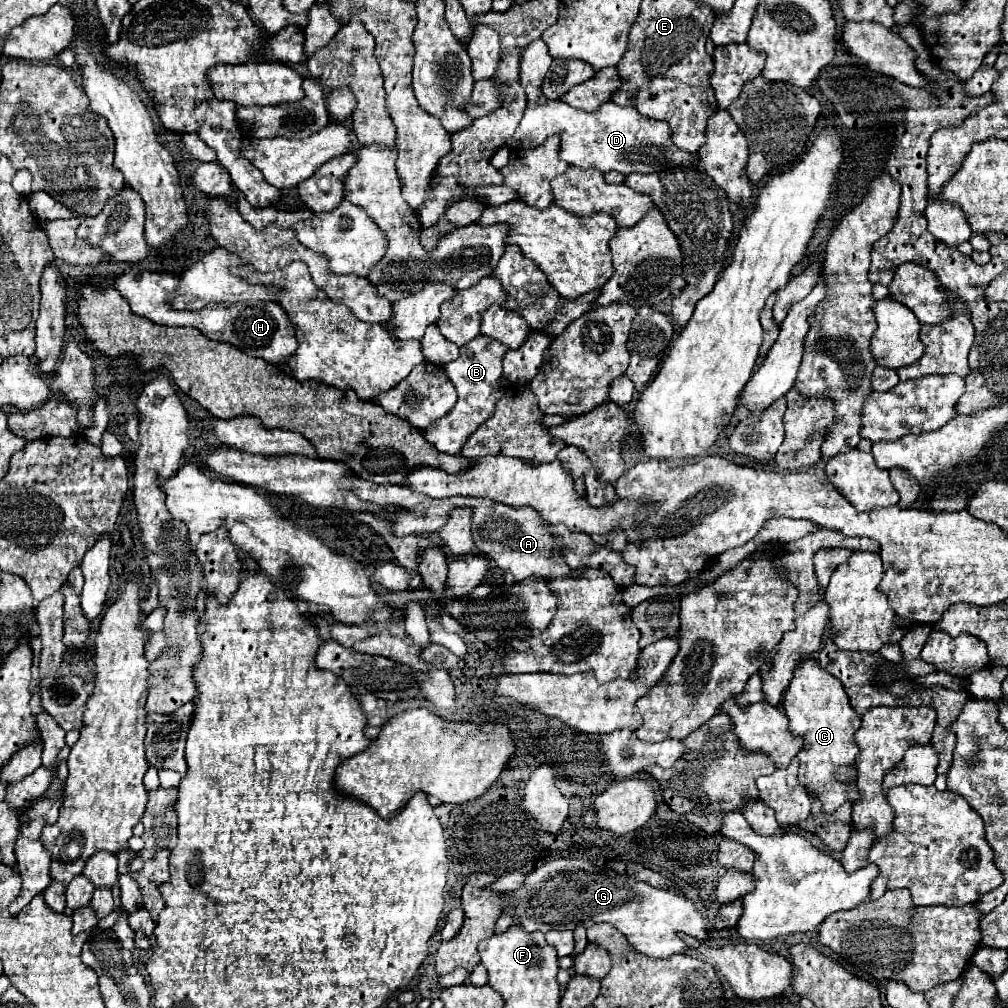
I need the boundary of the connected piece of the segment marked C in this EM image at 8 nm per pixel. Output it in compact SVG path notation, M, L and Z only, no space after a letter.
M802 657L784 693L782 705L790 719L790 731L794 735L804 735L804 745L798 753L800 783L804 783L812 795L820 797L822 809L826 813L834 813L844 801L858 801L860 795L856 791L856 785L844 785L842 781L834 779L836 767L854 765L854 759L858 755L854 733L860 727L860 717L850 707L842 683L826 673L826 669L822 669L818 661L814 661L814 657Z

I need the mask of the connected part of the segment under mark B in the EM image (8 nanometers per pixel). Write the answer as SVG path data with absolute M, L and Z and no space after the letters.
M478 335L474 341L460 347L460 357L444 367L446 375L454 383L458 391L458 403L456 407L442 417L442 421L436 421L428 429L424 429L424 437L442 453L454 455L460 453L466 439L494 413L496 401L506 393L510 387L510 381L502 377L502 357L506 353L506 345L500 345L500 341L492 341L492 337Z

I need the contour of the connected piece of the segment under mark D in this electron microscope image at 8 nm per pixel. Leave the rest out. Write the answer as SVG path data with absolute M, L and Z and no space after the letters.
M542 39L530 43L522 53L520 85L526 91L528 103L514 137L508 141L508 147L518 145L522 149L534 149L542 145L542 141L546 141L548 135L560 133L562 135L560 159L582 169L596 167L596 169L602 169L604 173L620 171L624 175L630 175L630 173L652 173L662 169L668 163L694 165L694 167L698 165L698 159L694 153L686 153L674 145L670 137L670 125L666 125L664 121L642 117L636 109L620 107L620 105L614 105L612 101L602 105L602 109L598 111L586 113L566 105L564 101L546 99L540 87L550 63L552 63L552 57Z

